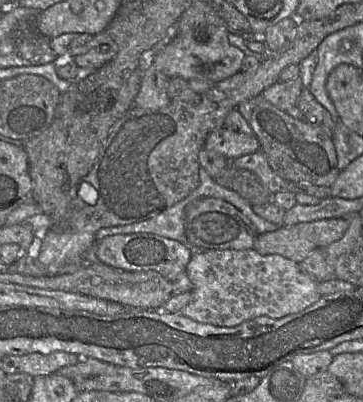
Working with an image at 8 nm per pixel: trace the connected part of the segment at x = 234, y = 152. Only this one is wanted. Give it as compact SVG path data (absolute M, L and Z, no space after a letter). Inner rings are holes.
M223 126L208 135L204 148L232 161L240 156L257 152L260 150L260 143L255 135L238 133Z

